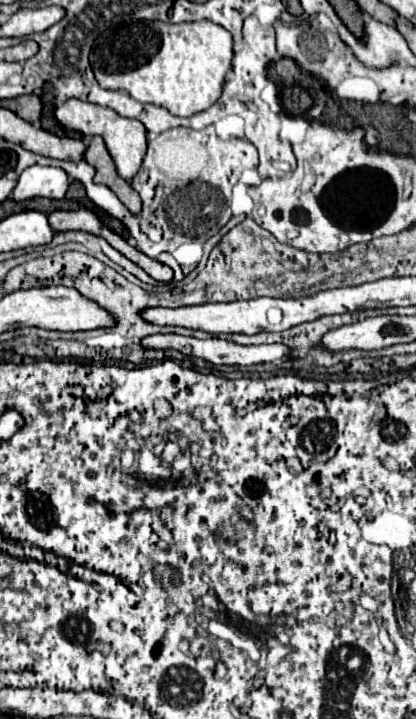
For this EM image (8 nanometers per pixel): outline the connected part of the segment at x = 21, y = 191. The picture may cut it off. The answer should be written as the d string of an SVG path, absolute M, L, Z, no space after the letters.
M32 165L22 171L18 185L12 191L14 201L34 199L34 197L48 197L48 199L62 199L68 191L68 175L60 167L40 167Z

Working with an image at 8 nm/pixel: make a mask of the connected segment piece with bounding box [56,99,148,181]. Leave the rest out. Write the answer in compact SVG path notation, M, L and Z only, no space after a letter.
M68 99L66 103L62 103L56 109L56 119L60 121L60 125L64 125L66 129L78 131L82 135L100 135L106 141L106 147L116 163L118 175L124 177L126 181L132 181L132 177L138 173L142 159L146 155L146 129L138 119L128 119L128 117L120 117L114 109L108 107L100 107L100 105L92 105L80 99Z

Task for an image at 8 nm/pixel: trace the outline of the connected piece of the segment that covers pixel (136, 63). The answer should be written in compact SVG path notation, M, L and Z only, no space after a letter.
M136 21L118 25L102 33L94 43L90 63L100 87L126 91L134 99L164 107L176 117L192 117L212 107L222 95L224 77L232 69L232 35L222 25L216 25L212 21L194 21L180 25L164 21Z

